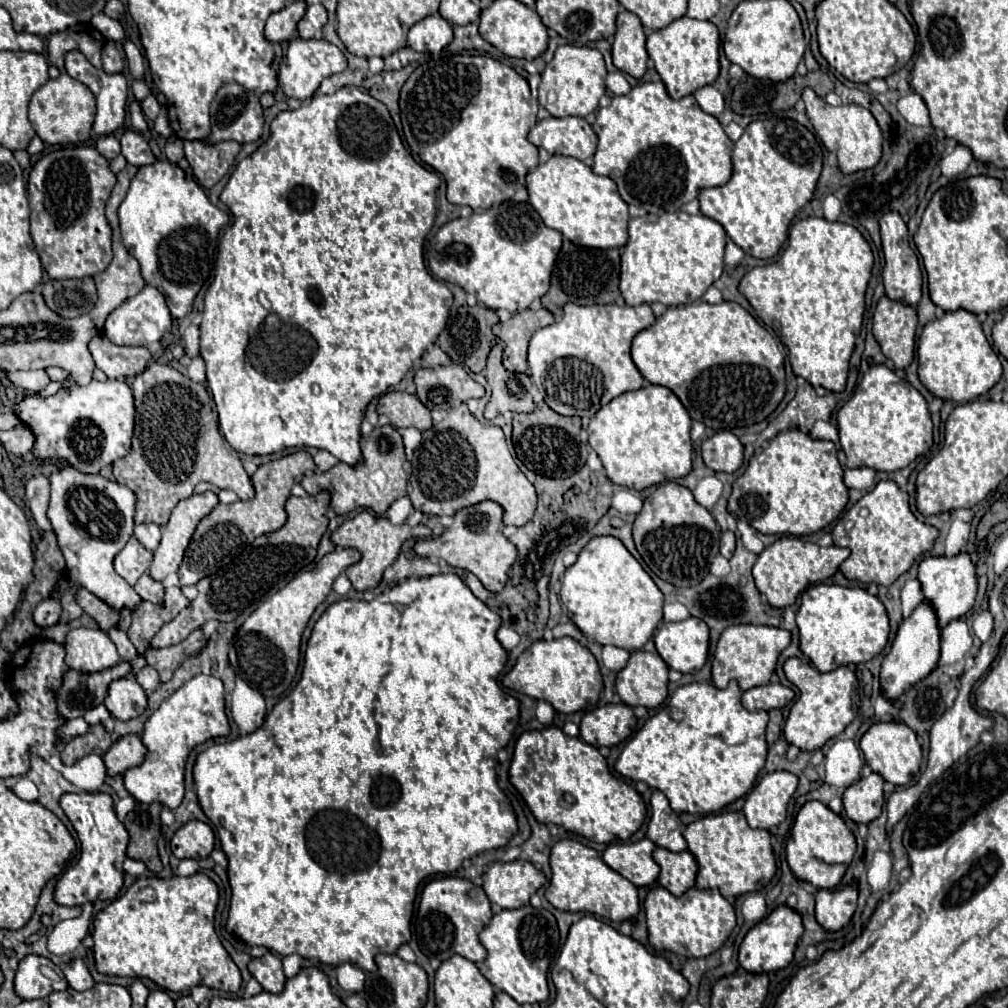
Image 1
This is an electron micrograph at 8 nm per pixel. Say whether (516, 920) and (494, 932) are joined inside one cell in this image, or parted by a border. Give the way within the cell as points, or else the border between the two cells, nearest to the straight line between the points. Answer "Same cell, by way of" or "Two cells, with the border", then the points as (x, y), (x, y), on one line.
Same cell, by way of (513, 920)

